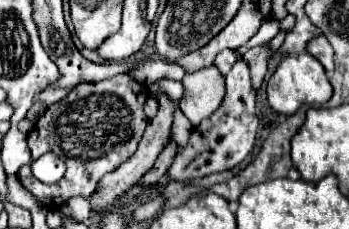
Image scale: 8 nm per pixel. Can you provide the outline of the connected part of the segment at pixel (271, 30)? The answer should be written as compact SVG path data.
M271 19L264 23L259 31L244 46L241 46L236 50L238 59L242 59L245 52L250 48L273 39L279 32L279 25L280 22L276 19Z

